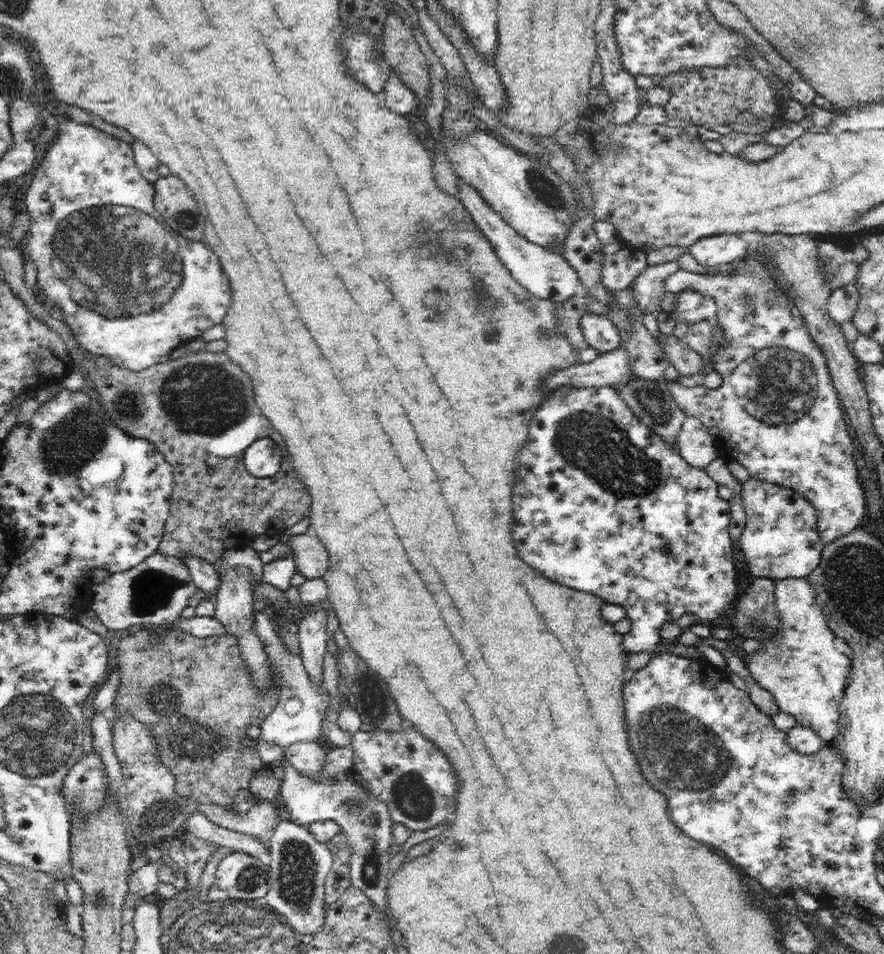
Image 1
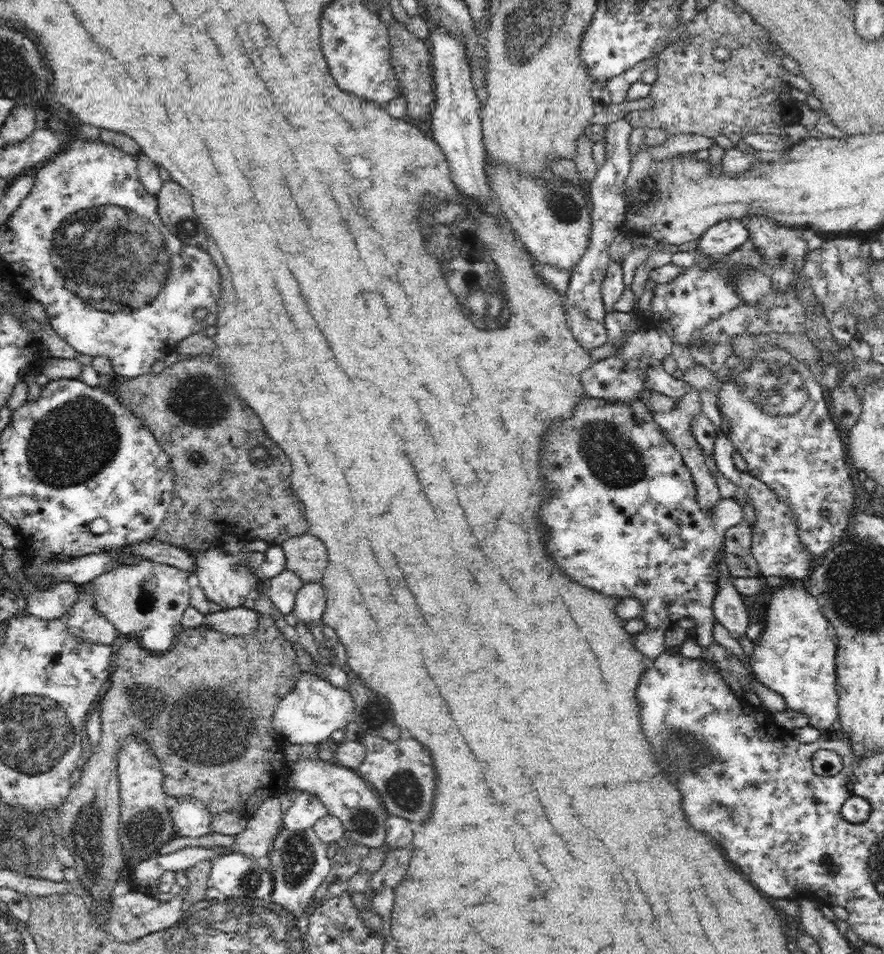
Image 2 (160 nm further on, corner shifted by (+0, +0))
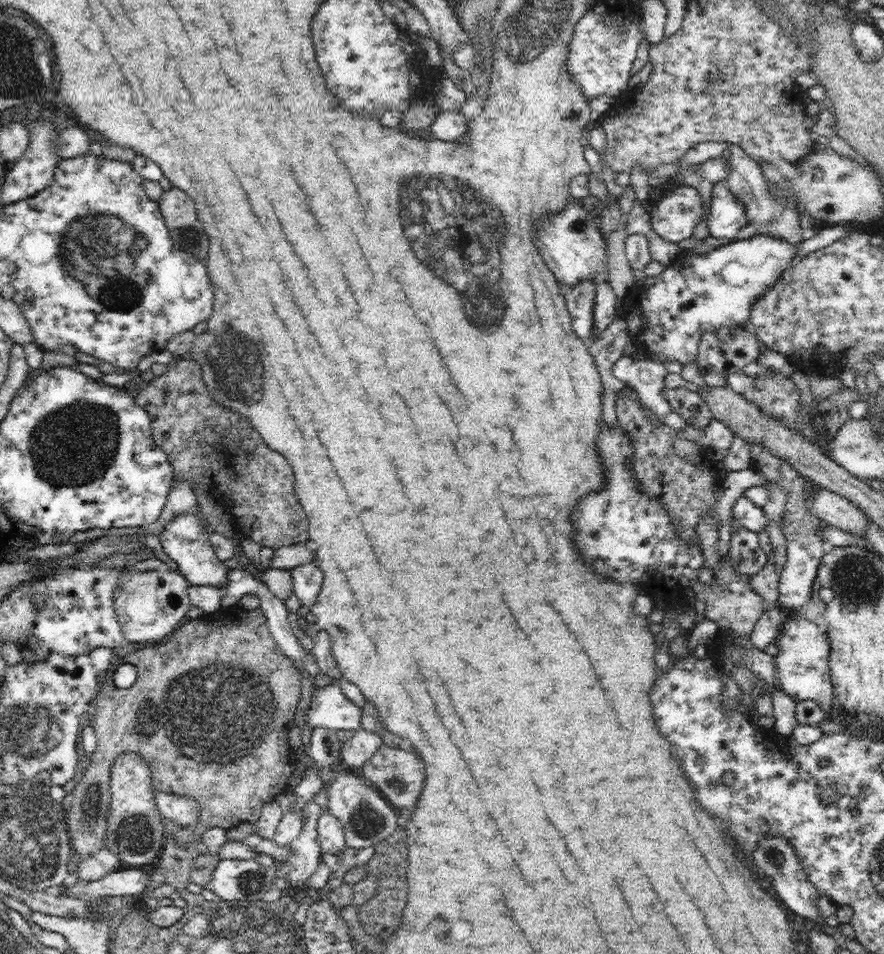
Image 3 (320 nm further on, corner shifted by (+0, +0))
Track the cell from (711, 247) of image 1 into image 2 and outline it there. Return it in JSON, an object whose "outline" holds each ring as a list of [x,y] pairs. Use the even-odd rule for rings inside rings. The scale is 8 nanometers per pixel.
{"outline":[[[722,221],[708,229],[699,238],[697,249],[707,257],[724,260],[733,252],[741,250],[749,238],[748,225],[744,221]]]}

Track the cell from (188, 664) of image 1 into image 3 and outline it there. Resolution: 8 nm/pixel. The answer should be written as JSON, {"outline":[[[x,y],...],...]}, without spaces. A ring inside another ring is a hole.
{"outline":[[[232,606],[227,609],[220,608],[217,613],[202,617],[198,620],[187,620],[172,635],[168,635],[161,643],[137,645],[134,652],[131,652],[123,658],[113,660],[107,669],[103,689],[95,695],[92,704],[88,707],[90,724],[95,728],[97,734],[97,745],[94,752],[88,756],[90,764],[85,768],[84,778],[77,781],[73,790],[67,792],[64,799],[57,805],[62,815],[62,820],[66,823],[67,834],[72,839],[72,853],[69,857],[68,873],[70,880],[77,875],[76,870],[79,859],[88,860],[98,856],[100,850],[108,848],[108,828],[110,828],[110,805],[111,805],[111,772],[115,760],[122,752],[132,751],[141,754],[151,766],[153,778],[153,790],[155,792],[172,793],[175,795],[188,795],[194,797],[201,805],[201,816],[198,824],[186,830],[179,830],[178,839],[180,841],[194,841],[207,830],[212,828],[231,829],[238,824],[250,822],[252,824],[259,820],[262,807],[266,800],[278,798],[281,794],[288,792],[290,788],[290,776],[295,769],[296,753],[294,748],[288,743],[288,734],[293,727],[294,712],[300,700],[301,674],[295,663],[279,645],[279,642],[272,636],[268,629],[266,617],[263,609],[259,606],[248,611],[239,606]],[[121,664],[133,664],[136,666],[137,677],[135,682],[129,688],[118,688],[114,683],[114,674]]]}

